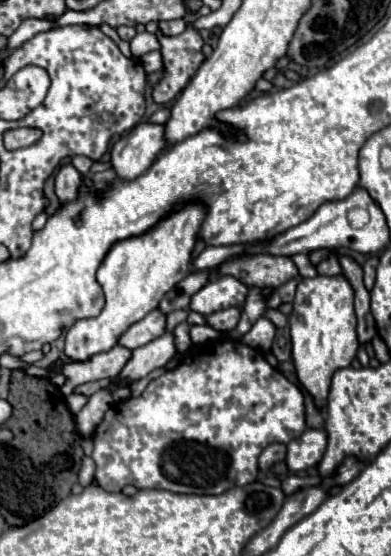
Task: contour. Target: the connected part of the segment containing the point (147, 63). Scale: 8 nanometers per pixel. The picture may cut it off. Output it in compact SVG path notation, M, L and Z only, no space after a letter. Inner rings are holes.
M154 50L150 54L146 54L144 58L140 58L142 66L146 72L160 72L162 70L162 58L160 58L160 52Z

